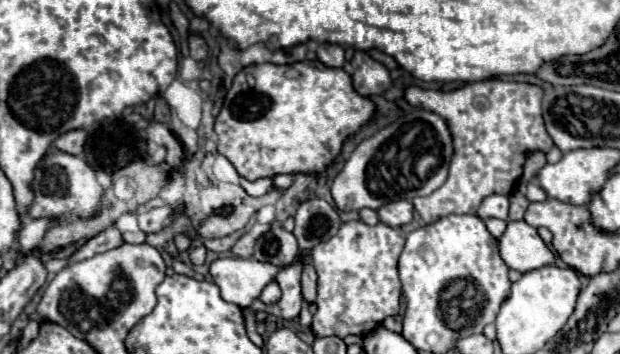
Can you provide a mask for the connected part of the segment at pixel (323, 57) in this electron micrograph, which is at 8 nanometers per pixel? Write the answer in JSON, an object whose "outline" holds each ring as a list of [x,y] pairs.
{"outline":[[[322,43],[322,45],[318,45],[316,55],[328,67],[342,67],[344,65],[344,49],[340,45]]]}

